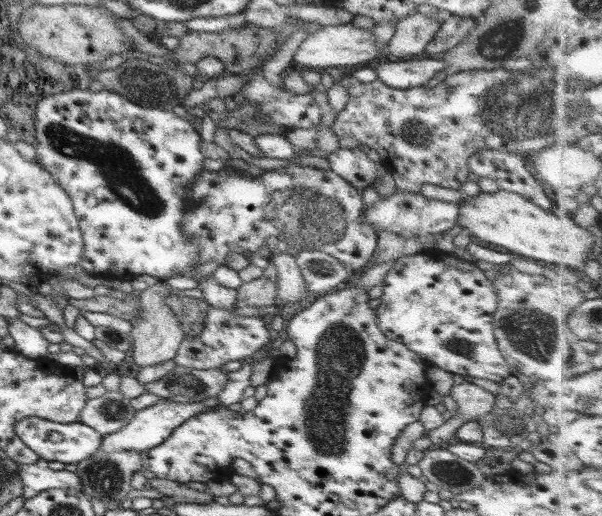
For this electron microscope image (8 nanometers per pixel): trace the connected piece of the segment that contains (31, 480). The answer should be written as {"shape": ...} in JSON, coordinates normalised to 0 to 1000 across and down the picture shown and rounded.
{"shape":[[[70,897],[30,899],[30,921],[38,936],[37,961],[42,967],[63,953],[91,946],[125,946],[133,950],[130,922],[111,911],[86,911]]]}

